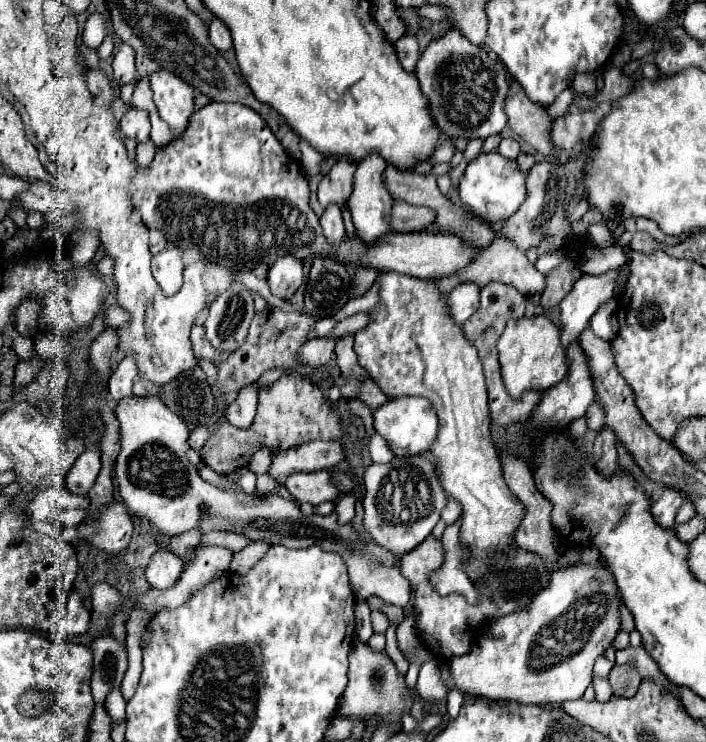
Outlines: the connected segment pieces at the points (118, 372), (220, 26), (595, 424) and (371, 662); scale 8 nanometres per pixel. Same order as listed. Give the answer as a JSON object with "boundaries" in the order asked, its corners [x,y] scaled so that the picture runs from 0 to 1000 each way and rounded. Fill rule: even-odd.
{"boundaries":[[[[184,477],[176,480],[176,485],[164,493],[164,499],[159,501],[156,512],[153,512],[153,531],[159,542],[167,542],[178,534],[187,534],[187,518],[190,509],[198,501],[193,499],[193,482],[187,482]]],[[[312,24],[300,27],[295,43],[297,43],[297,57],[300,57],[300,62],[306,67],[320,70],[320,67],[329,65],[329,46],[326,46],[326,40],[320,38],[320,32]]],[[[839,542],[839,547],[833,547],[833,555],[830,555],[830,563],[833,563],[833,577],[847,582],[856,577],[856,550],[850,550],[847,542]]],[[[504,865],[496,879],[496,919],[482,941],[482,957],[484,965],[510,965],[510,968],[527,968],[535,965],[535,970],[555,970],[567,976],[567,960],[578,960],[584,941],[575,930],[572,914],[564,911],[558,892],[544,879],[527,879],[521,868]]]]}

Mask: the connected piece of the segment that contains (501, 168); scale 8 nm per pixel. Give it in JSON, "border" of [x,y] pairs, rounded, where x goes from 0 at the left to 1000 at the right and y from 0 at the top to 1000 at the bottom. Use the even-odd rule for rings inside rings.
{"border":[[[705,205],[680,208],[660,224],[660,232],[649,251],[649,261],[652,261],[652,270],[660,278],[666,278],[666,283],[677,294],[686,294],[686,299],[691,299],[691,302],[714,299],[742,275],[745,235],[734,226],[731,216],[720,216],[720,213],[708,210]]]}

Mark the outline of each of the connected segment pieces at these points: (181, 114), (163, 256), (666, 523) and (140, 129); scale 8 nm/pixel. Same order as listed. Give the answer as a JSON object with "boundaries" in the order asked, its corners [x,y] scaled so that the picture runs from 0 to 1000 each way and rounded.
{"boundaries":[[[[238,94],[215,100],[212,113],[227,159],[241,170],[246,189],[255,189],[275,154],[275,119]]],[[[238,332],[215,348],[215,369],[232,396],[249,396],[255,391],[258,364],[258,337],[249,332]]],[[[941,658],[938,668],[935,668],[932,674],[926,674],[926,679],[924,679],[924,695],[926,695],[926,701],[929,701],[938,712],[952,712],[960,685],[963,685],[972,674],[975,674],[975,671],[969,671],[969,666],[963,666],[960,660]]],[[[181,146],[176,159],[170,162],[170,178],[176,186],[190,189],[193,194],[210,191],[210,178],[212,178],[212,162],[204,148]]]]}

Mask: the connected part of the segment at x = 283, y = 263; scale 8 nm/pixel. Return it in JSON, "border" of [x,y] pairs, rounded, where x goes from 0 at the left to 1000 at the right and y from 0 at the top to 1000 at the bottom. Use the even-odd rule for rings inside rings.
{"border":[[[394,348],[380,367],[380,383],[385,396],[402,404],[411,404],[411,399],[425,388],[428,377],[428,353],[422,348]]]}

